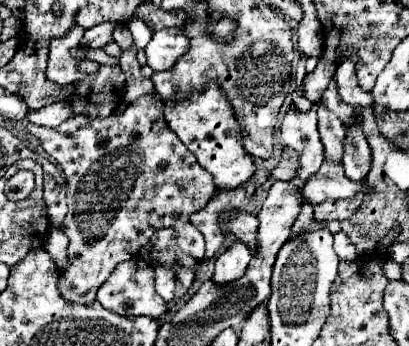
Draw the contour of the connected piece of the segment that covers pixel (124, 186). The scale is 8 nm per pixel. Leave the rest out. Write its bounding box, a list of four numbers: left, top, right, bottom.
[28,98,216,304]

